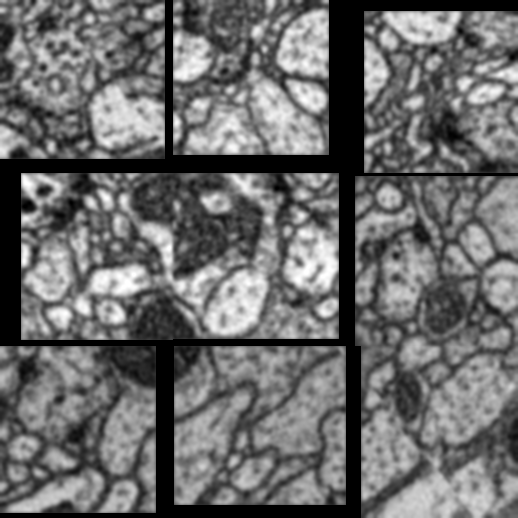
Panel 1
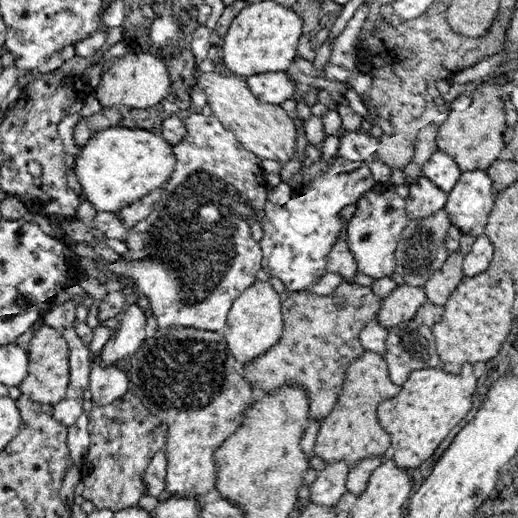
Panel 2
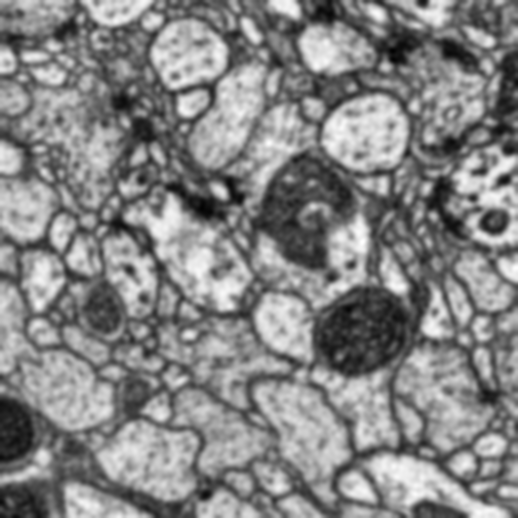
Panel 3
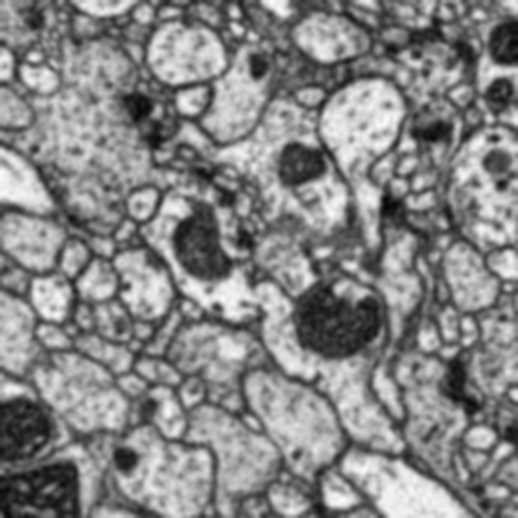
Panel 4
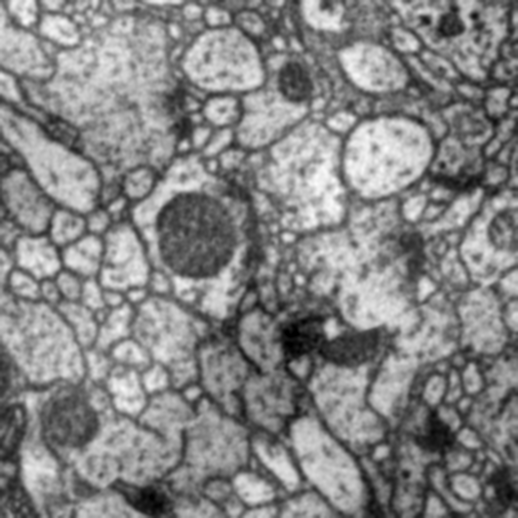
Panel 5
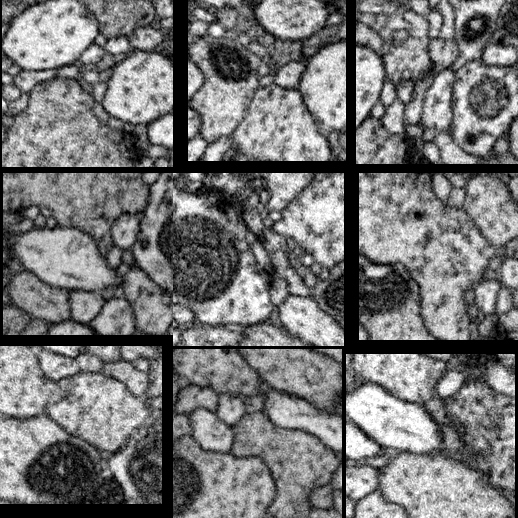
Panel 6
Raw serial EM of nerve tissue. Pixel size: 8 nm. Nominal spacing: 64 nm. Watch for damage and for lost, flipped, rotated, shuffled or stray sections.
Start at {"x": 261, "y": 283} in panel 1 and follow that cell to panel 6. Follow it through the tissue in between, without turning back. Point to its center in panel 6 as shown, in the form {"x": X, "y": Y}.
{"x": 300, "y": 316}

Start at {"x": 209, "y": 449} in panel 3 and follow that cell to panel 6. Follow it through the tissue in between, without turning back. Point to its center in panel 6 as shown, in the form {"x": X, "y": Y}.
{"x": 298, "y": 463}

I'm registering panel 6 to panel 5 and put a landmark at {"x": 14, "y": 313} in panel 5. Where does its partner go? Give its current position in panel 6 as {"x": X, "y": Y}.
{"x": 62, "y": 396}

